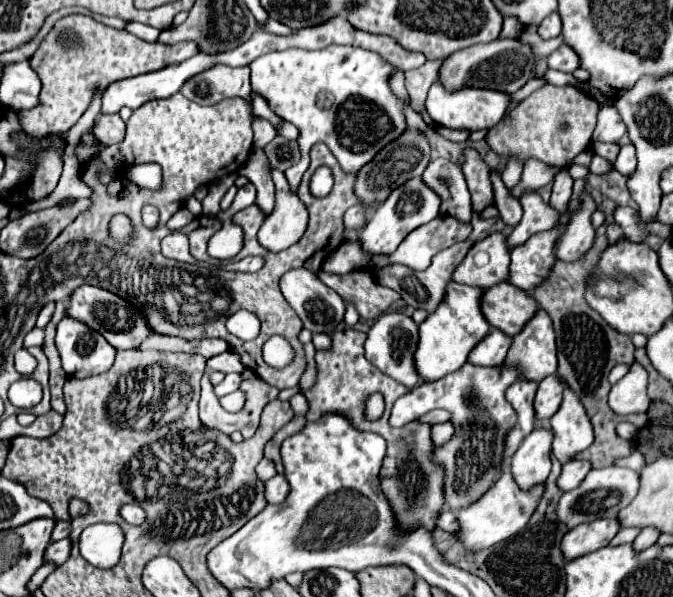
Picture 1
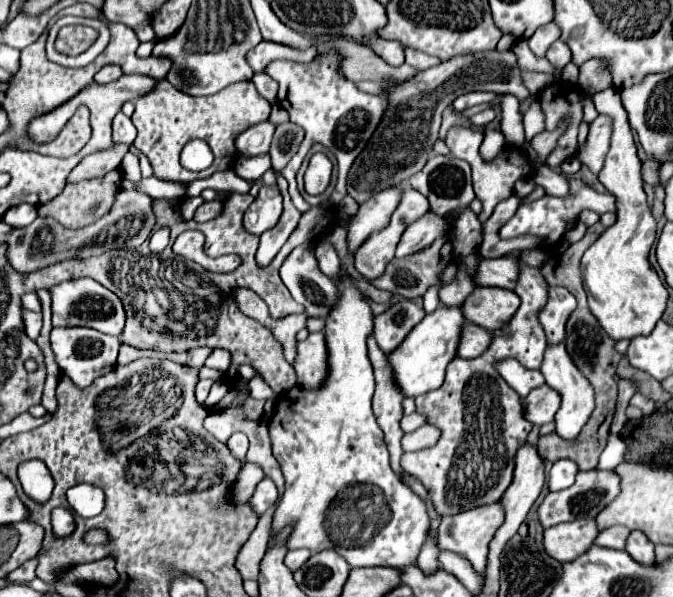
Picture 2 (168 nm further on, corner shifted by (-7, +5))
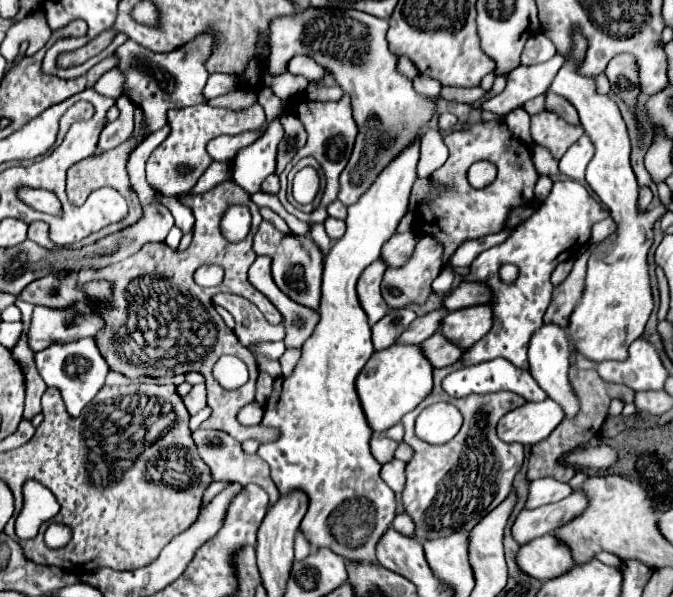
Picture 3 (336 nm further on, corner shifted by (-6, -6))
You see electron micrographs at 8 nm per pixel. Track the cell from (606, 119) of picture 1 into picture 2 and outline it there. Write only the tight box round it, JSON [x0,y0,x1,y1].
[577,115,611,175]

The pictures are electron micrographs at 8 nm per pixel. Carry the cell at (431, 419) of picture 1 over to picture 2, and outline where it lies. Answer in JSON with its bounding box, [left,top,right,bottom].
[401,413,427,433]

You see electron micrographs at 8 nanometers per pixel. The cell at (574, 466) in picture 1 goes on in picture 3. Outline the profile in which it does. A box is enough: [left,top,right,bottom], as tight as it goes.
[526,478,572,508]

